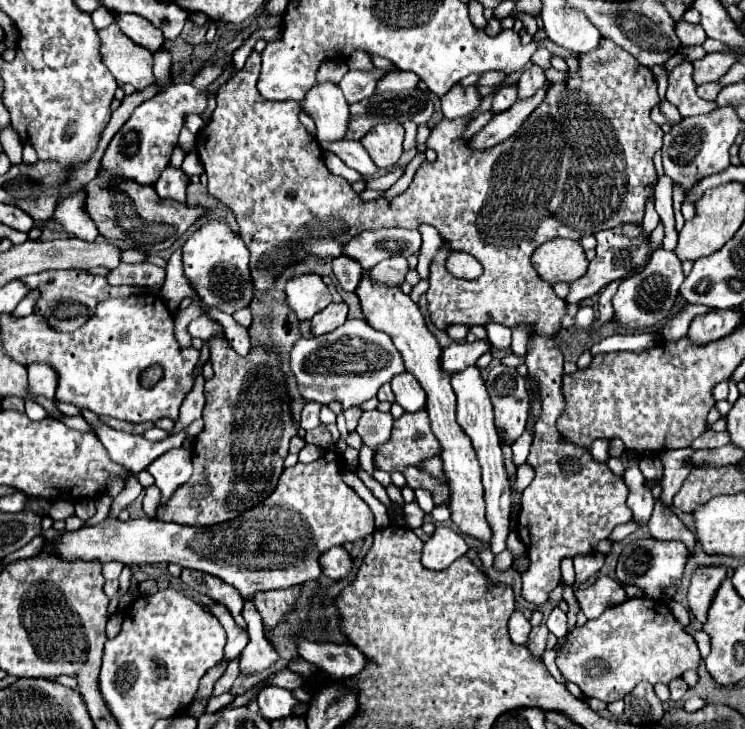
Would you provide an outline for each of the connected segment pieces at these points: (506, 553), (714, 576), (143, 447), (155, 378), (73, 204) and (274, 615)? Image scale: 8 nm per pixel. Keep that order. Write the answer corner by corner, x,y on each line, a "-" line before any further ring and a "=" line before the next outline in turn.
506,548
503,552
495,556
494,566
499,571
505,571
512,565
512,553
=
700,567
692,575
692,583
688,589
688,603
690,611
700,623
704,623
708,615
708,603
712,603
712,595
716,595
724,579
726,579
724,567
=
102,421
92,425
92,429
98,435
98,439
102,441
102,445
108,449
112,461
124,465
134,475
144,471
164,451
168,451
172,447
180,447
186,437
186,431
182,430
172,437
166,437
162,441
152,443
152,441
146,441
142,435
116,431
116,429
104,425
=
148,367
148,371
144,371
144,375
140,375
140,383
142,387
152,387
152,383
160,381
160,367
=
84,191
62,197
54,211
54,219
62,223
64,231
70,231
82,241
96,241
98,237
98,229
84,211
=
300,585
296,587
288,587
282,591
264,591
264,593
256,593
254,603
262,615
262,621
266,627
274,627
278,623
278,619
286,613
286,611
294,611
294,601
300,593

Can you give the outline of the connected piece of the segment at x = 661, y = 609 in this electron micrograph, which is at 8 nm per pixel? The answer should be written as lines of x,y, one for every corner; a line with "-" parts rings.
628,599
622,605
606,609
598,619
590,619
584,625
576,625
556,647
556,665
562,677
576,683
586,697
596,697
600,701
612,703
624,699
640,681
670,683
680,677
686,669
698,669
700,651
696,641
684,631
684,627
674,619
668,605
660,599

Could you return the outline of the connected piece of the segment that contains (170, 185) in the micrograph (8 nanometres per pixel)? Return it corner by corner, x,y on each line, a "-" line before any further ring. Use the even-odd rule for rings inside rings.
170,165
164,169
164,173
154,185
156,193
162,199
176,199
180,203
186,201
186,187
188,187
188,177
184,175
184,171

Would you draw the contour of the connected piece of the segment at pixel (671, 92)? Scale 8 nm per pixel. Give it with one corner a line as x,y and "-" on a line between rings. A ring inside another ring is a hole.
680,63
668,75
666,99
674,103
682,117
704,115
718,108
716,103
708,103
696,95
696,83
692,81
692,63

